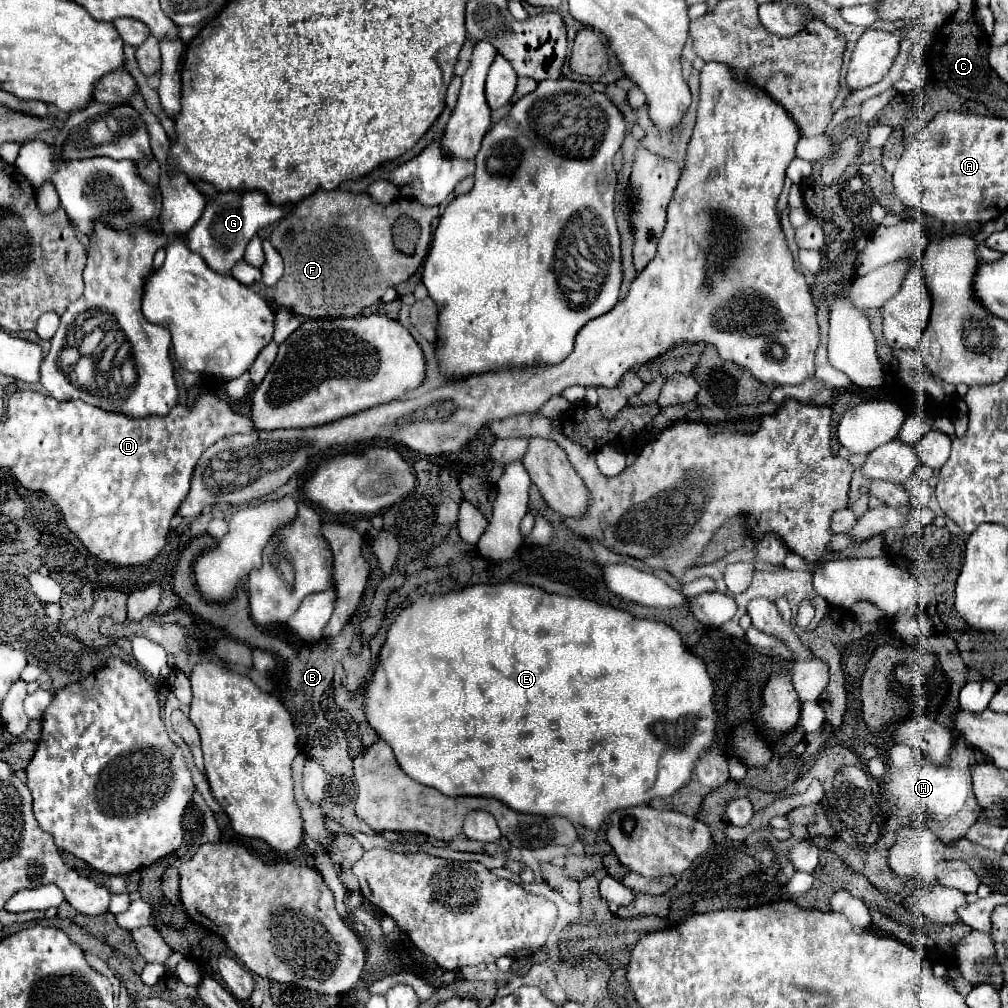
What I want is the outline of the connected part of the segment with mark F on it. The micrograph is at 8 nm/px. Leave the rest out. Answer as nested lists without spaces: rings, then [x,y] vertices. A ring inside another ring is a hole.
[[[319,188],[315,194],[299,200],[293,208],[291,218],[283,218],[277,228],[271,232],[269,240],[279,250],[285,260],[285,274],[275,286],[265,288],[265,300],[275,306],[287,308],[301,318],[347,318],[357,316],[365,306],[375,304],[389,286],[397,286],[405,282],[423,262],[429,242],[431,242],[431,222],[439,216],[437,206],[421,206],[409,198],[397,198],[387,206],[375,204],[367,194],[353,194],[343,190],[323,190]],[[399,214],[407,214],[409,218],[421,224],[421,238],[415,248],[415,254],[405,256],[395,250],[391,240],[391,226],[399,218]],[[287,232],[295,232],[295,242],[285,244],[283,238]]]

